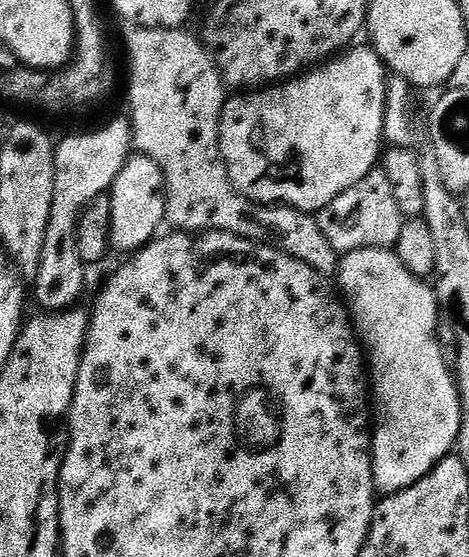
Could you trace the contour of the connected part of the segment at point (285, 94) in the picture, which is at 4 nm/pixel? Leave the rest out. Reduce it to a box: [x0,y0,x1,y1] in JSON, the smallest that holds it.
[219,48,387,215]

